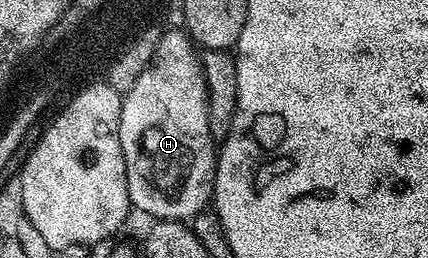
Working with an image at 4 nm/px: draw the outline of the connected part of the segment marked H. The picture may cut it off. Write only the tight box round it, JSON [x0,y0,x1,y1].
[120,29,216,221]

